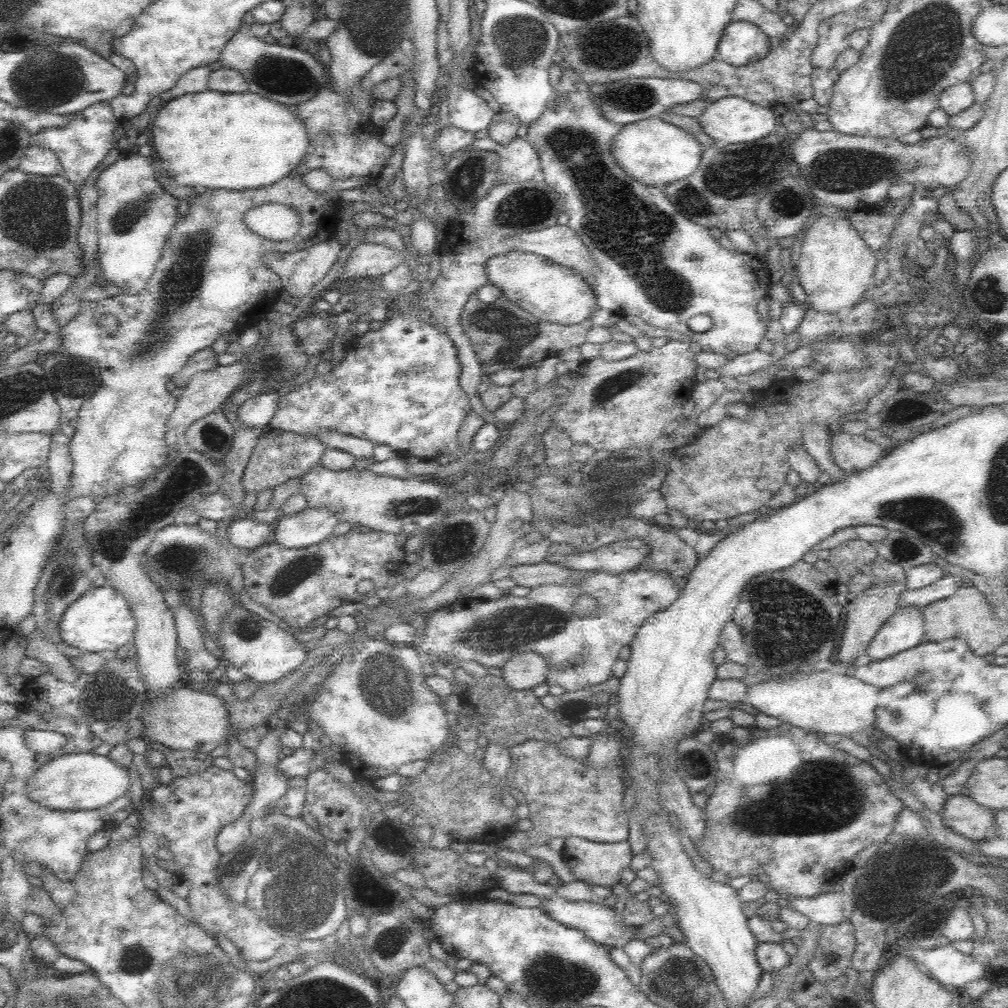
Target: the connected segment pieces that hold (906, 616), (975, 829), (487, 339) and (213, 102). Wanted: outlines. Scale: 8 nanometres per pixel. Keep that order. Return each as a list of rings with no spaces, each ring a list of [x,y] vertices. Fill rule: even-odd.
[[[912,605],[900,606],[876,633],[866,654],[874,661],[884,660],[888,656],[922,644],[923,638],[922,611]]]
[[[970,795],[949,796],[941,815],[944,824],[969,840],[982,842],[996,837],[994,810],[980,806]]]
[[[475,294],[464,306],[460,322],[464,332],[473,342],[484,375],[508,368],[523,370],[537,366],[544,358],[556,356],[561,350],[582,346],[586,342],[588,330],[593,327],[590,317],[580,324],[554,324],[537,319],[504,296],[488,305],[481,302]]]
[[[206,90],[170,100],[154,118],[152,140],[159,163],[179,185],[228,190],[260,188],[278,182],[298,166],[308,148],[308,132],[304,124],[284,104],[252,92],[224,94]]]

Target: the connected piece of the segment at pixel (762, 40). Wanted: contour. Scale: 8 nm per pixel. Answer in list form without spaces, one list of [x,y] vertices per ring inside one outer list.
[[[746,21],[730,22],[723,33],[716,58],[732,66],[744,66],[766,56],[770,50],[770,38],[755,24]]]

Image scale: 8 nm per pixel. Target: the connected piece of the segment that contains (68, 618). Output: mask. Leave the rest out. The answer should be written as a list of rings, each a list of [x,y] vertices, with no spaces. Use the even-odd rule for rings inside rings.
[[[93,586],[66,609],[59,622],[59,629],[61,640],[70,646],[80,648],[81,652],[96,651],[105,654],[112,650],[112,653],[115,653],[133,638],[136,619],[131,615],[126,599],[112,587]]]

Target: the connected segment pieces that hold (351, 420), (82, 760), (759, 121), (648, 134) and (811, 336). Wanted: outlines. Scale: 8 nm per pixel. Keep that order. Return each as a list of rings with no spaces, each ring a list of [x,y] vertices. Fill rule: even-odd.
[[[406,308],[391,313],[378,330],[370,329],[362,336],[350,337],[344,346],[346,357],[338,366],[332,367],[324,376],[315,376],[300,386],[286,388],[280,394],[278,410],[268,425],[278,430],[312,436],[320,430],[333,428],[370,440],[375,445],[386,444],[404,457],[418,456],[423,460],[434,460],[444,453],[450,460],[455,460],[453,457],[458,448],[456,438],[460,425],[472,407],[468,394],[459,384],[462,366],[456,345],[446,333],[440,332],[427,320],[420,319],[419,312]]]
[[[105,750],[92,752],[80,752],[60,754],[57,758],[45,763],[27,783],[28,795],[52,810],[96,810],[102,808],[106,804],[112,803],[114,800],[120,799],[130,791],[131,778],[128,769],[120,767],[114,760],[111,760]]]
[[[728,95],[708,104],[697,119],[704,132],[714,140],[722,140],[726,144],[738,144],[738,142],[754,142],[762,139],[763,136],[768,136],[772,130],[775,130],[778,118],[774,117],[771,108],[754,104],[739,96]]]
[[[645,118],[635,123],[626,123],[612,140],[612,152],[618,164],[638,182],[646,186],[658,186],[664,190],[670,182],[690,176],[702,156],[702,147],[690,133],[660,118]]]
[[[805,306],[805,315],[798,325],[799,344],[806,346],[816,340],[825,340],[826,337],[836,338],[840,330],[840,314],[820,312]]]

